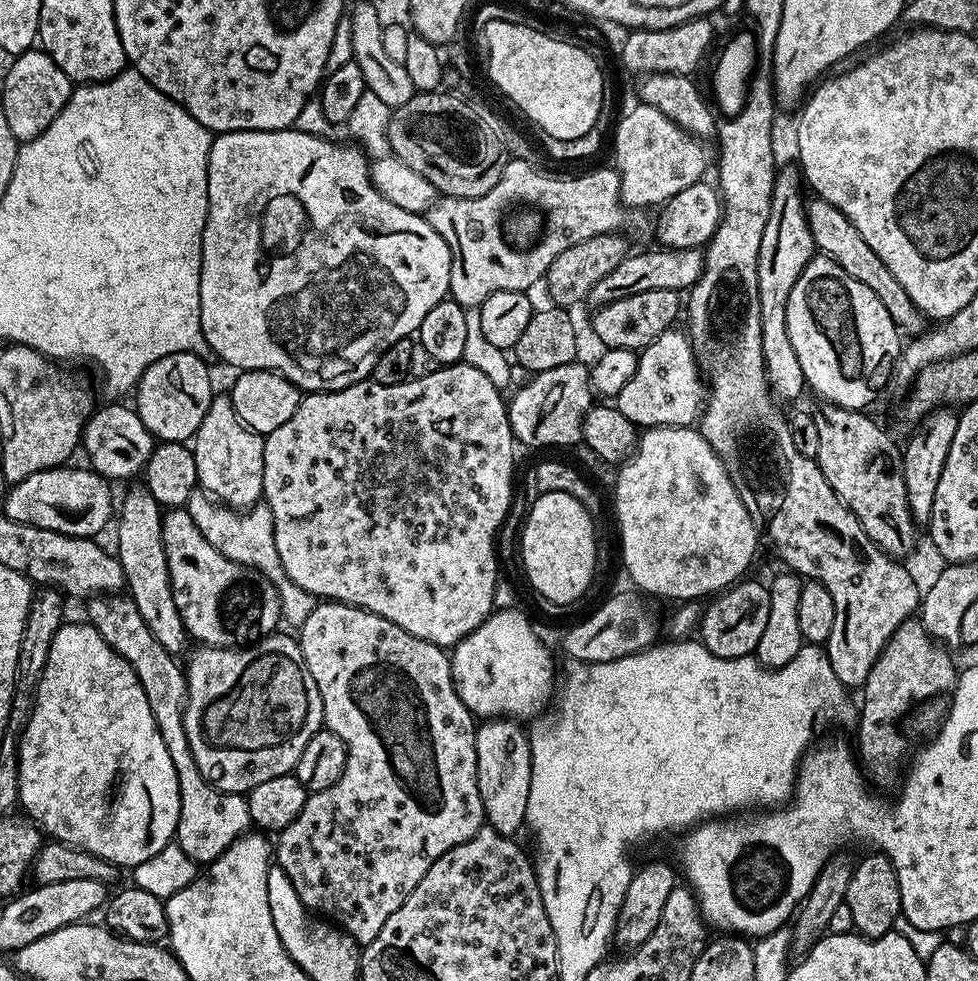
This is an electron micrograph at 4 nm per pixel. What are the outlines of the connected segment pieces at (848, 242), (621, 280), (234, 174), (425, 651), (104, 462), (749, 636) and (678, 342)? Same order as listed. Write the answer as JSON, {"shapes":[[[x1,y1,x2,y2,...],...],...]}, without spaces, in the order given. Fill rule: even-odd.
{"shapes":[[[819,198,809,199,806,207,810,234,814,238,817,249,834,262,838,262,838,266,842,266,842,270,846,270,846,274,850,274,850,278,858,278,858,282,862,282,862,286,870,286,870,290,874,290,874,294,878,294,878,302,882,302,882,306,886,306,886,314,890,314,890,318,896,323,901,333,914,337,925,331,926,317,924,313,918,311,910,302,902,282,898,282,898,278,894,278,894,274,890,274,890,270,884,265,882,258,878,258,878,254,874,254,874,250,870,250,870,245,867,244,866,238,862,238,862,234,858,234,854,222,850,222,850,218,846,218,846,214,842,214,842,210,838,210,838,206]],[[665,248,660,252,629,254,612,273,607,274,594,286,590,300,593,305,603,306,618,298,630,298,630,294,646,294,646,290,674,290,683,293,700,281,704,273,704,252,698,248]],[[291,128,222,132,213,139,208,159,208,213,202,234,200,267,200,325,211,355,221,356,236,370,278,372,301,390,337,392,371,377,376,357,394,342,419,333,422,318,449,295,452,251,423,215,402,210,384,198,372,184,370,160,363,148,352,142,318,138]],[[320,602,306,618,306,622,298,629,298,643,302,650,302,658,310,670,310,678,318,686,318,694,322,694,322,710,324,711,323,727,329,728,342,742,348,751,346,758,346,770,330,790,313,792,302,806,298,818,290,822,290,826,283,828,278,834,280,841,274,844,274,860,282,870,286,870,286,878,298,890,298,898,302,898,304,905,313,913,335,922,343,928,357,945,369,944,374,938,378,938,378,930,386,926,386,918,402,906,406,896,422,882,426,870,446,854,454,846,474,838,479,828,485,827,484,807,482,798,478,794,478,754,476,753,476,729,477,721,472,711,464,705,462,698,458,698,456,687,452,681,452,662,449,653,439,648,436,644,426,642,422,638,414,638,402,626,394,626,386,618,378,614,368,612,364,608,355,608,353,604,339,602]],[[108,402,103,406,97,407,92,415,88,417,88,421,84,424,82,433,82,452,88,455,86,460,87,467,97,472,99,476,103,476,109,482,117,482,116,480,128,480,131,476,139,477,144,471,144,467,150,462,150,454,154,447,154,437,150,430,146,430,146,426,142,422,142,418,137,414,135,407,124,404,116,404,120,402]],[[741,579,731,588,719,593,709,608,703,609,698,629,699,639,718,658,742,658,756,651,766,622,770,619,770,594,767,587,756,580]],[[669,330,648,345,639,353,638,370,634,370,634,378,622,386,622,390,614,397,614,406,631,424,641,429,650,428,687,428,697,423,702,412,702,372,696,362,696,353,692,351,692,341,683,331]]]}

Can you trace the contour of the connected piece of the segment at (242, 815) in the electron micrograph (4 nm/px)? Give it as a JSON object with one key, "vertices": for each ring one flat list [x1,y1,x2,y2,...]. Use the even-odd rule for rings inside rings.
{"vertices":[[101,594,87,601,87,623,102,634,102,638,119,656,126,658,146,690,146,702,150,702,150,714,158,722,158,734,166,742,170,762,174,762,174,774,178,774,178,826,174,843,184,850,197,866,207,866,217,860,238,837,253,827,247,799,238,792,219,792,202,778,190,750,190,742,184,729,184,700,188,697,188,682,183,667,176,665,177,657,158,646,158,638,150,634,150,626,138,614,131,596,127,594]]}

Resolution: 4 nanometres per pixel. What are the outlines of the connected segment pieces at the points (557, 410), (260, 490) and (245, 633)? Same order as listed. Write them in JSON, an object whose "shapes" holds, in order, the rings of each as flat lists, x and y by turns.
{"shapes":[[[573,362,537,372,527,384,515,390,507,401,512,435,528,448,568,448,579,445,584,435,584,419,594,407,592,374,587,363]],[[213,395,210,410,206,410,206,418,202,418,202,426,198,426,190,447,194,454,194,466,199,487,207,495,215,498,219,503,237,510,247,510,261,503,264,494,264,436,252,428,247,428,242,422,242,418,238,418,231,395]],[[187,507,174,508,163,513,162,542,166,550,166,566,170,574,170,586,174,590,174,606,178,606,178,614,182,614,184,629,193,641,210,648,238,648,263,640,265,636,277,631,276,623,281,623,280,595,261,572,253,572,244,565,226,558,194,526,194,518,190,518]]]}

